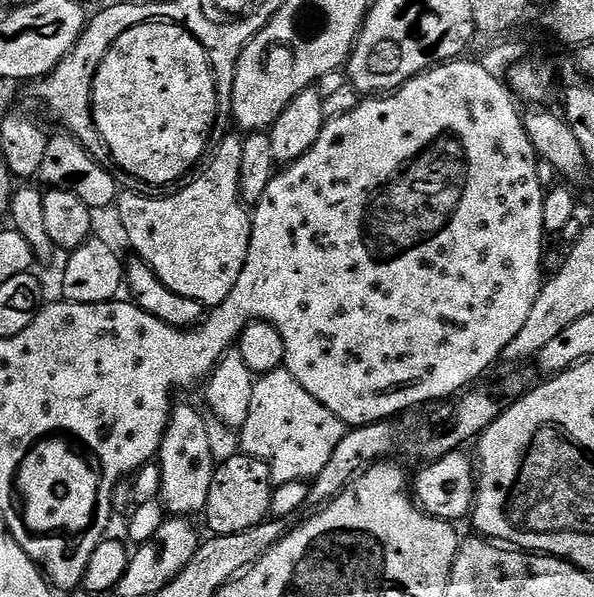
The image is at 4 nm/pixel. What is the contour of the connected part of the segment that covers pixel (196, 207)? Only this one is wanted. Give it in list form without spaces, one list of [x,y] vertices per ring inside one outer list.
[[[240,137],[223,139],[213,163],[178,194],[144,198],[141,194],[122,193],[115,203],[121,226],[137,253],[134,255],[146,262],[171,292],[200,302],[205,308],[231,296],[251,244],[251,214],[239,192],[241,143]]]

